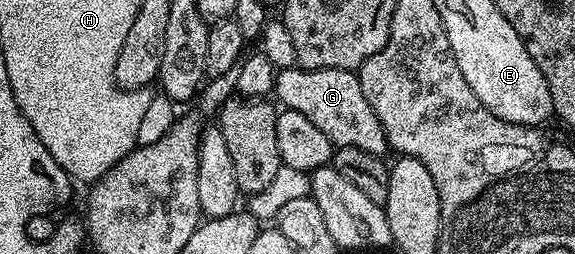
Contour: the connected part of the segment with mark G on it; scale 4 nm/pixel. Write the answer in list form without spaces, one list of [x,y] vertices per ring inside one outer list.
[[[293,67],[282,69],[276,75],[274,97],[284,109],[298,111],[298,115],[306,115],[326,139],[330,139],[336,147],[358,147],[362,151],[370,151],[376,157],[384,157],[390,146],[384,137],[384,128],[380,126],[378,115],[370,103],[366,103],[366,95],[360,90],[360,78],[351,69],[301,69]]]

